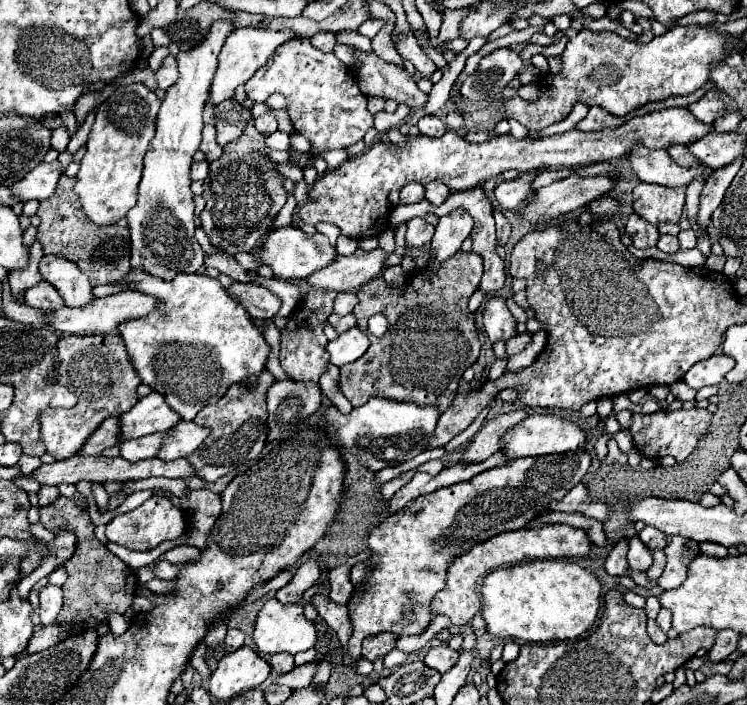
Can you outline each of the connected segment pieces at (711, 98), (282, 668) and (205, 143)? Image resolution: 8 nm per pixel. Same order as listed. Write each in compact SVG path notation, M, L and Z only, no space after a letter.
M708 90L698 102L688 104L686 110L700 122L704 124L712 124L714 118L718 118L718 114L722 114L726 108L724 100L720 98L720 94L716 90Z
M280 652L280 654L272 654L270 656L270 666L278 672L278 674L286 674L294 668L294 656L286 654L286 652Z
M206 124L202 130L202 142L200 142L200 150L206 154L206 160L212 162L214 158L218 158L222 154L222 146L216 144L216 128Z

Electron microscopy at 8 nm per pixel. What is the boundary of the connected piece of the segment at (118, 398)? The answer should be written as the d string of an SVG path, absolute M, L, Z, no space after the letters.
M86 334L60 338L54 374L48 378L64 384L78 398L74 408L48 408L38 416L40 438L46 446L46 452L56 460L72 458L102 420L110 416L122 416L138 402L136 388L140 378L130 362L128 352L124 350L124 340L120 334Z

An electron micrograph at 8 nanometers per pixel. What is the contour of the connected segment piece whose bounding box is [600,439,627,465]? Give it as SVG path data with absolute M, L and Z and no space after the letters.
M610 439L607 443L608 447L608 454L604 461L602 461L600 464L612 464L614 462L619 462L622 464L627 463L627 456L626 454L623 454L618 446L616 445L616 442L614 439Z

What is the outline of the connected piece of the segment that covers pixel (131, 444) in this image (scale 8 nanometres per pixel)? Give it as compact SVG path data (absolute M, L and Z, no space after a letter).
M150 434L146 438L136 438L136 440L126 440L122 442L120 448L120 458L128 462L138 462L146 458L154 458L158 452L158 446L162 444L164 434Z

